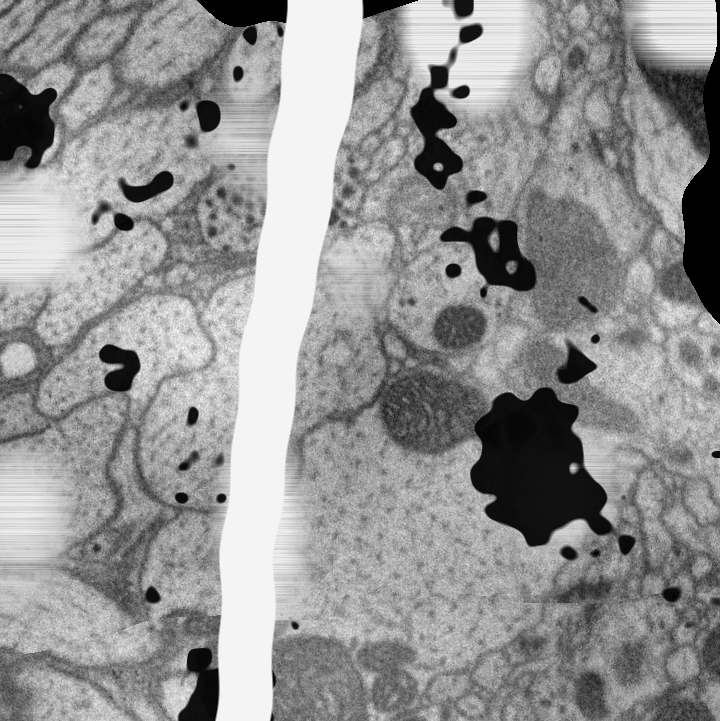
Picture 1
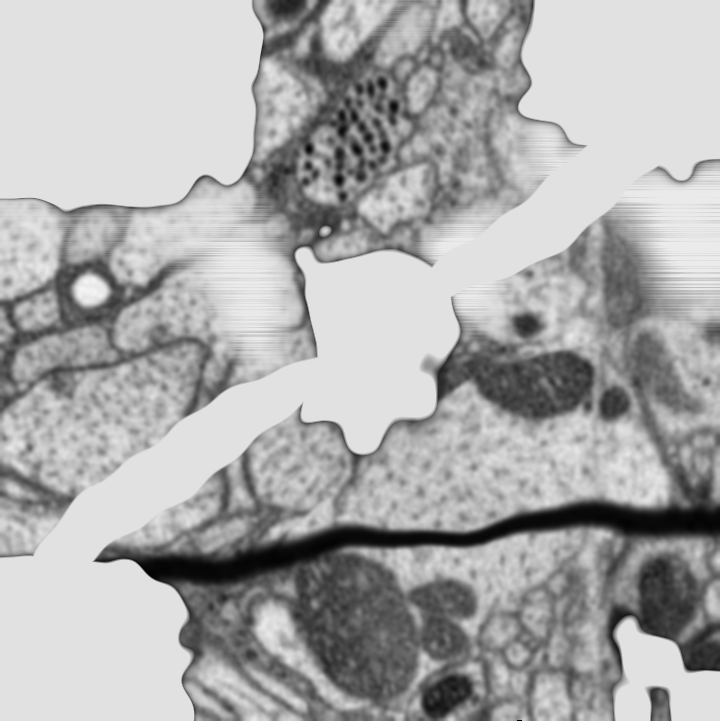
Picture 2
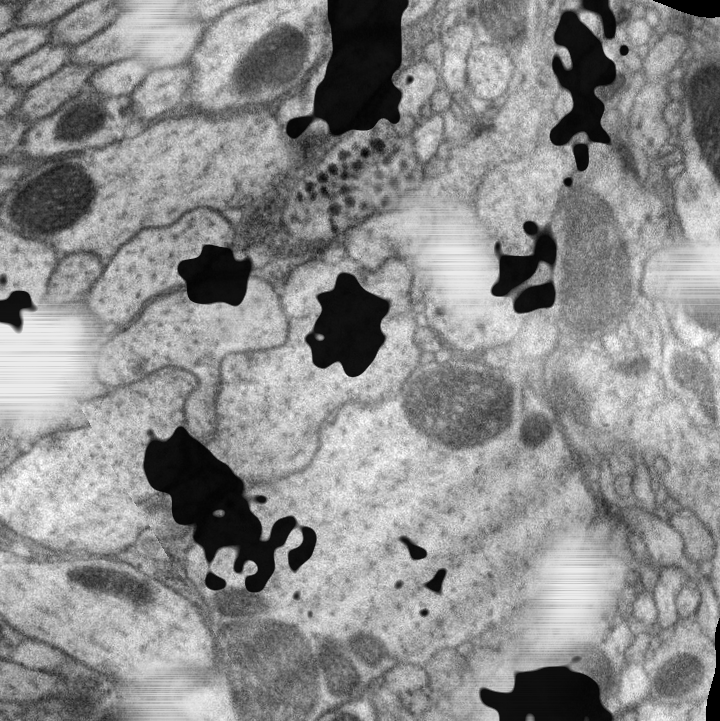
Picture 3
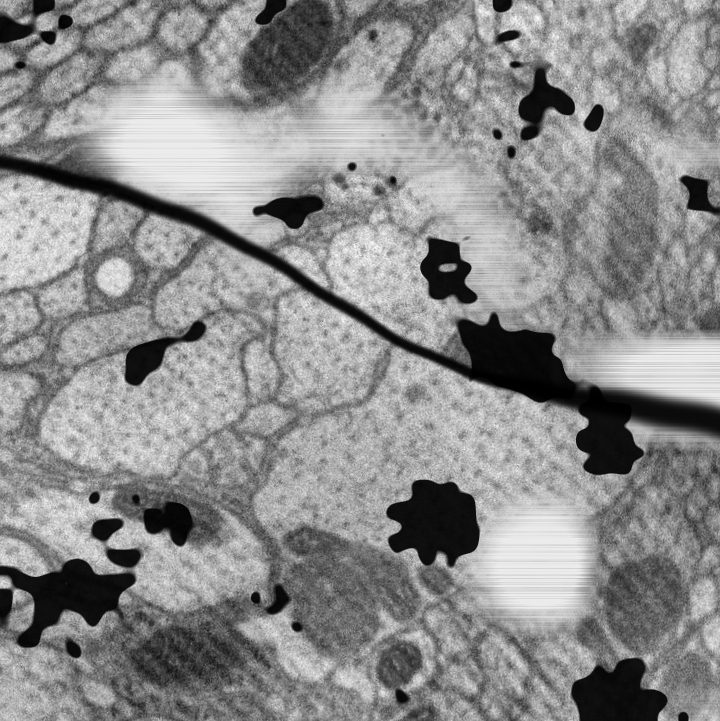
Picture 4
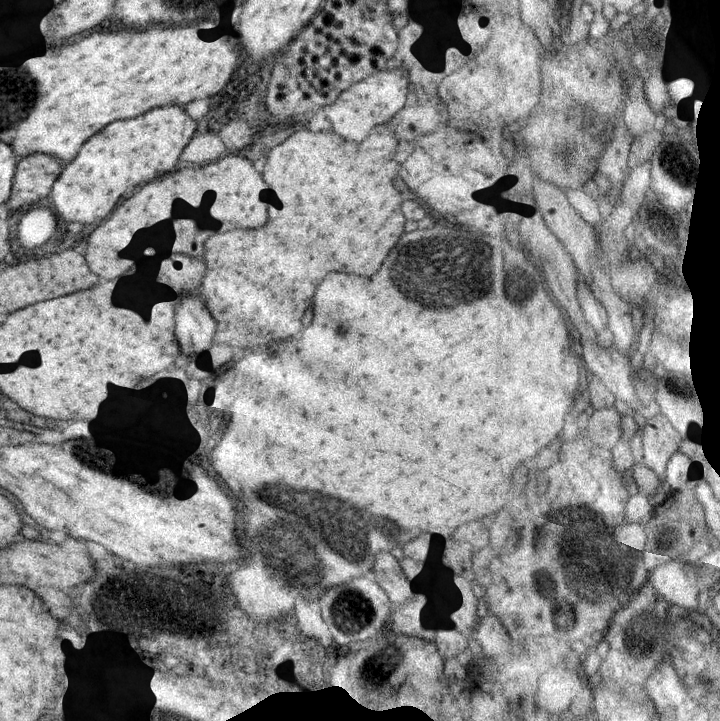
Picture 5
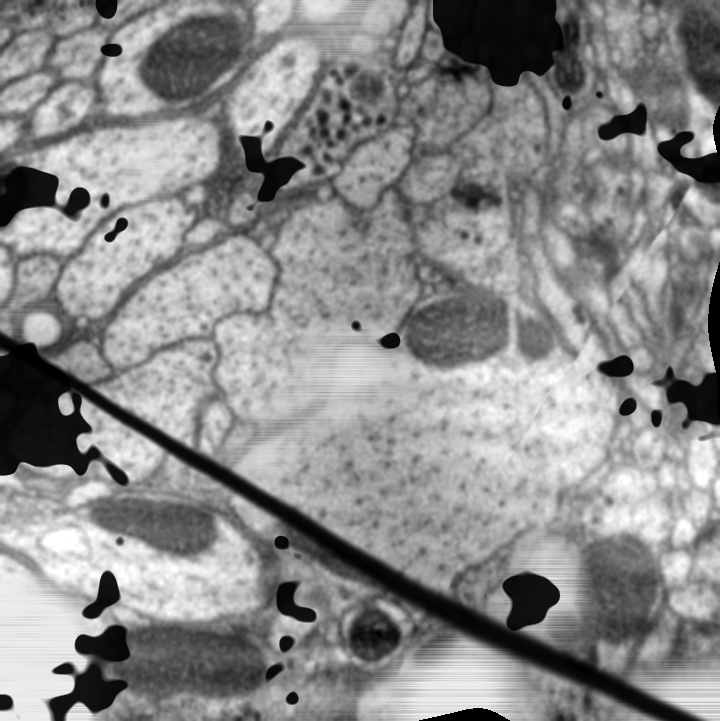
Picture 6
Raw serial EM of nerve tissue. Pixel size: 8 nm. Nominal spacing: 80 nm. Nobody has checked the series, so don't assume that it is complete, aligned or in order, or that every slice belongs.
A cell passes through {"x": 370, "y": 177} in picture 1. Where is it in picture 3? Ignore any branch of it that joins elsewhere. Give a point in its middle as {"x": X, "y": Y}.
{"x": 427, "y": 136}

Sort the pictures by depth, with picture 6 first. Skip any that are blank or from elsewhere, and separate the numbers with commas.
6, 5, 4, 3, 2, 1

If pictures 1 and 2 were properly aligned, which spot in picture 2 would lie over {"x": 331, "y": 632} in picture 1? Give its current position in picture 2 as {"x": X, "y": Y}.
{"x": 377, "y": 560}

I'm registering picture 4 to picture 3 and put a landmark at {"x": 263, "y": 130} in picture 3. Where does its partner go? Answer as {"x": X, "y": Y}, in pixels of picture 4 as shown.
{"x": 294, "y": 104}

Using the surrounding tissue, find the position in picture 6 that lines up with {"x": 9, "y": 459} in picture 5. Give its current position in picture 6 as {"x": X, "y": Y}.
{"x": 18, "y": 524}

